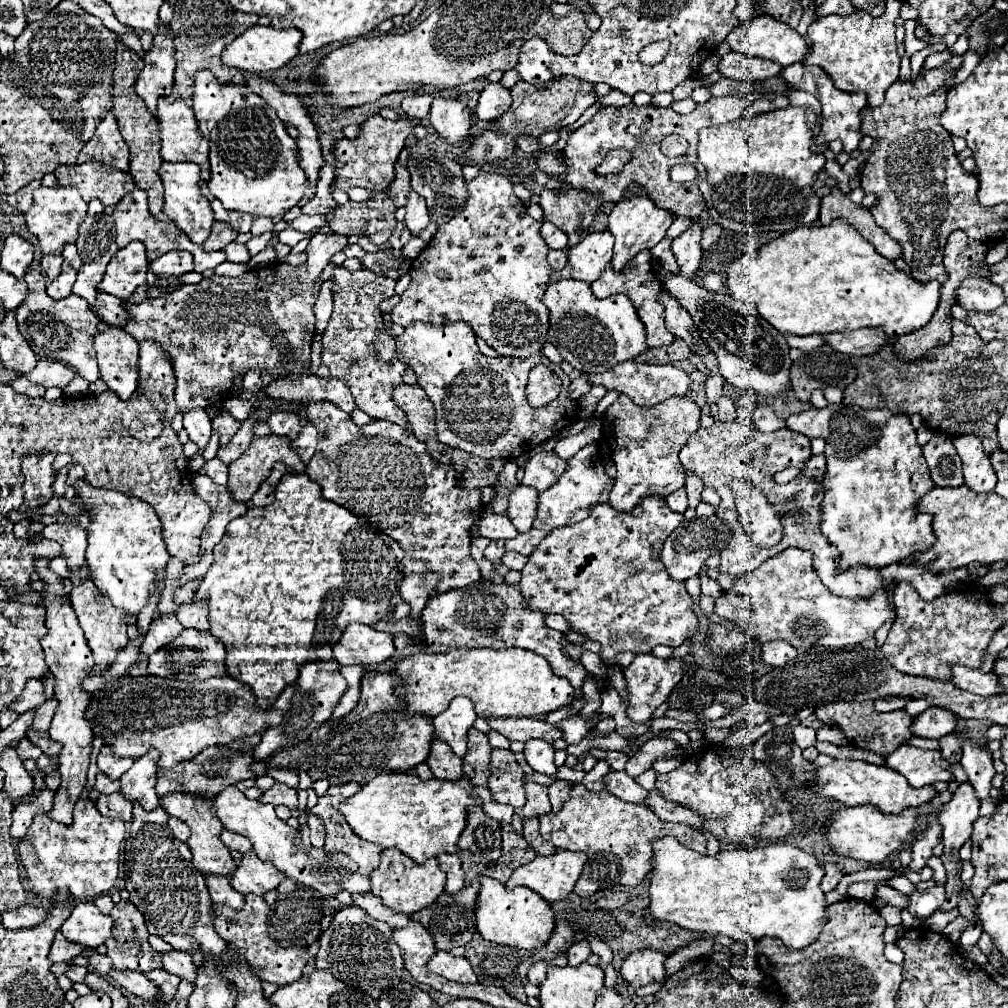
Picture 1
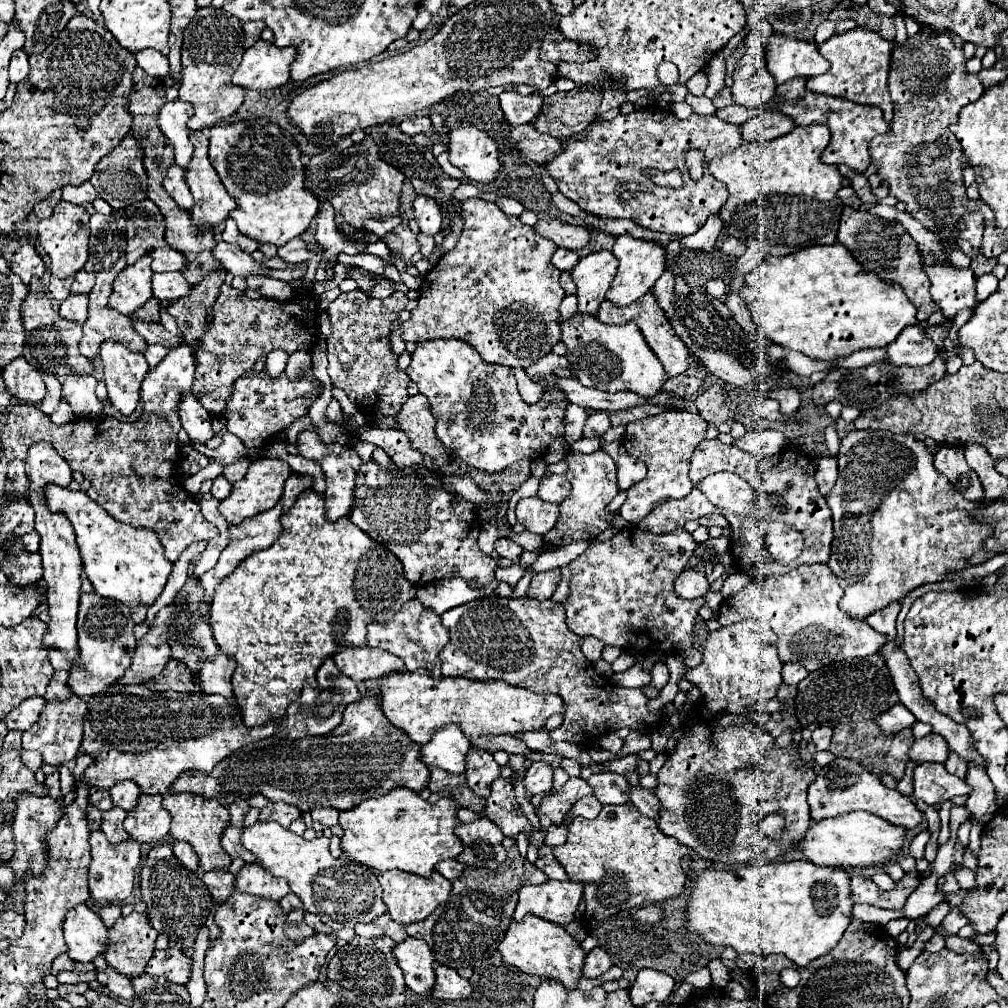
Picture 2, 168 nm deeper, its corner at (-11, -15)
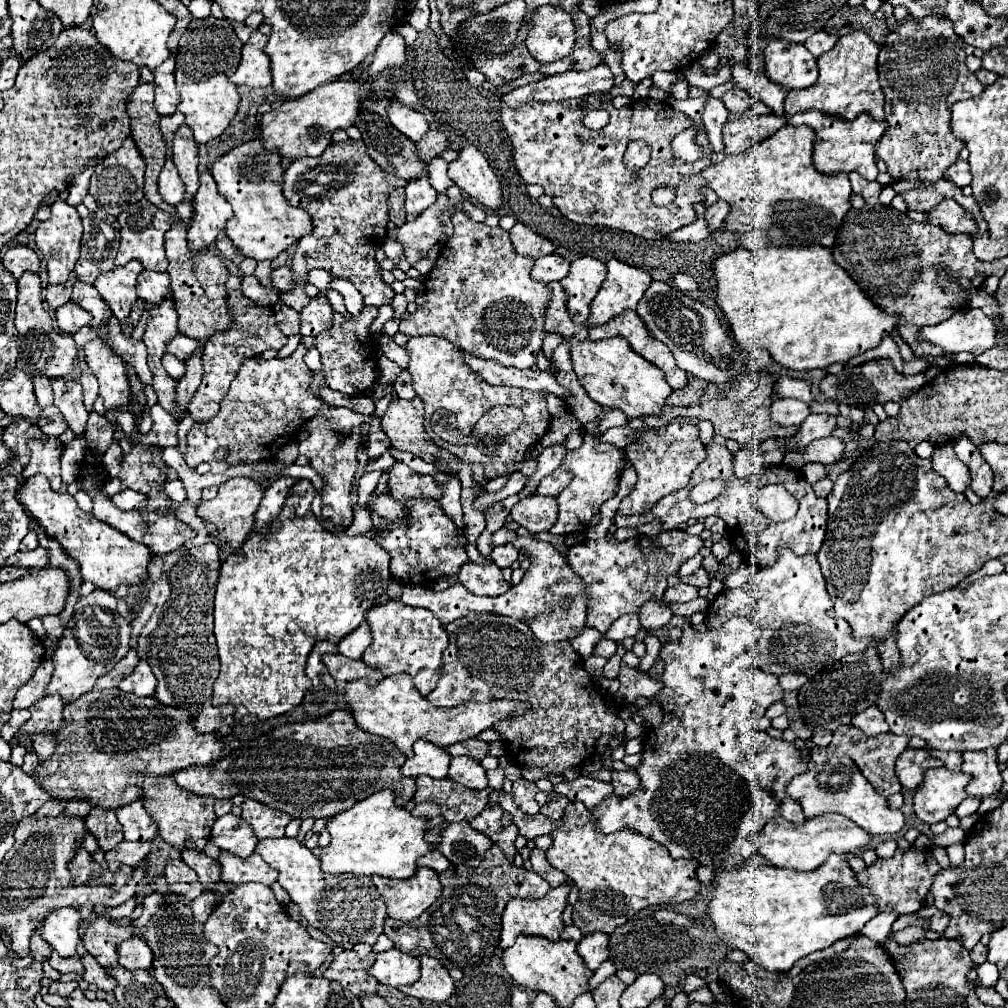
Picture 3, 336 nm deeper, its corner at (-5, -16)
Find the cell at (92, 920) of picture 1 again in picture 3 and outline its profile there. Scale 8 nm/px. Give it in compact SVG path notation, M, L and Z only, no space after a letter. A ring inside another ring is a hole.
M90 902L84 904L80 908L57 908L53 910L45 922L43 922L43 930L41 936L53 946L53 950L63 956L75 956L77 954L77 944L81 942L79 936L79 926L81 922L85 922L91 914L93 905Z

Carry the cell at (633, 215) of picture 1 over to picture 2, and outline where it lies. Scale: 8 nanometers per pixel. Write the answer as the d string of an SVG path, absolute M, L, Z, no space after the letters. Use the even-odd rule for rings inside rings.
M621 235L617 237L611 253L617 257L619 261L619 267L617 267L617 273L615 273L615 279L605 295L605 299L617 307L625 307L633 301L637 301L641 295L649 293L651 287L655 285L655 281L663 275L665 271L665 251L661 245L657 243L651 243L651 241L641 241L641 239L633 239L629 235Z

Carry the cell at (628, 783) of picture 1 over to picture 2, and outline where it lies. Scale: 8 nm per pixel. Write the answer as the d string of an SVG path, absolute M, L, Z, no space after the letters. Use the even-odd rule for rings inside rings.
M593 773L587 783L601 805L623 805L629 801L629 781L619 773Z

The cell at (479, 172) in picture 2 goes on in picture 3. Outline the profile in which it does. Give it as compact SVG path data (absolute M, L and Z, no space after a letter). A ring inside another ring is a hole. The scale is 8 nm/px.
M471 144L463 146L457 160L449 164L449 178L471 198L481 202L481 206L499 210L501 208L501 186L491 170L487 158L479 148Z

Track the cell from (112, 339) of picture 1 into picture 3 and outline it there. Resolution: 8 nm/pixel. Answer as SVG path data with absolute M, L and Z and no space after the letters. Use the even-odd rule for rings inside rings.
M95 338L91 342L87 342L83 346L85 350L85 358L87 358L87 364L91 368L91 372L97 376L99 380L99 394L103 396L103 402L105 402L105 408L107 410L113 410L113 408L121 408L121 406L127 406L131 402L131 386L129 386L129 374L127 374L127 362L115 354L103 340Z

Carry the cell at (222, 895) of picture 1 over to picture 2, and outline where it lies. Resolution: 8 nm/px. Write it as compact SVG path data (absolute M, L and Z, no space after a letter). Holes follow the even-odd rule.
M213 869L213 871L207 871L207 873L203 873L203 883L207 885L207 889L209 889L209 893L213 895L213 899L215 901L219 901L219 903L225 903L227 899L229 899L229 895L231 895L231 891L235 889L233 887L233 881L235 881L235 875L233 873L229 873L229 871L217 871L217 869Z

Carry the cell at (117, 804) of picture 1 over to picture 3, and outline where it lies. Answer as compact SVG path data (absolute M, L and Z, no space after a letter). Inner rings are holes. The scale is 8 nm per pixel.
M93 808L91 814L85 818L87 830L97 838L99 848L103 852L115 848L123 840L123 828L115 820L115 812L107 808Z

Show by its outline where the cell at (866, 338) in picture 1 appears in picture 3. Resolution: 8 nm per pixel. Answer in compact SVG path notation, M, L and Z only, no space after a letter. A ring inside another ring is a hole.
M963 308L963 310L955 312L955 316L951 316L949 320L945 320L937 326L921 328L919 338L945 350L945 354L957 354L963 350L971 352L971 354L979 354L979 352L983 352L995 344L995 326L993 326L991 318L983 314L981 308Z

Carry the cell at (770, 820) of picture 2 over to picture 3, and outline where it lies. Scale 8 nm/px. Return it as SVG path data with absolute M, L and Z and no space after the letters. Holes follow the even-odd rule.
M819 814L801 826L795 826L785 818L773 818L763 826L757 838L761 856L765 856L777 868L795 870L815 870L829 858L829 854L861 854L861 850L867 848L869 842L871 834L863 832L863 828L847 820L843 814Z

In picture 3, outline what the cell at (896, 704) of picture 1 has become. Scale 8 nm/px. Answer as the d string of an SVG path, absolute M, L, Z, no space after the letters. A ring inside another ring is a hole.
M871 706L871 708L863 710L861 714L853 716L851 724L857 726L859 730L863 730L865 736L877 736L877 734L883 734L883 732L889 732L889 724L887 724L883 712L879 712L877 706Z

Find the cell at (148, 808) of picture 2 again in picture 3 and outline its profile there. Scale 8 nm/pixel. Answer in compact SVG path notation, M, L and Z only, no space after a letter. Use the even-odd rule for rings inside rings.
M123 840L119 846L115 846L113 850L109 850L105 854L107 862L109 862L109 868L111 870L117 870L121 864L127 864L127 866L137 866L139 862L143 862L143 858L149 854L149 848L151 848L153 840L145 840L145 842L129 842L129 840Z

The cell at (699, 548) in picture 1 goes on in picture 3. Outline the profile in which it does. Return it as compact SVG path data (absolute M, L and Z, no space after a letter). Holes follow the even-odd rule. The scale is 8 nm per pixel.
M677 584L677 586L671 586L665 590L665 600L667 602L689 602L689 600L695 600L699 594L699 590L695 586L689 586L689 584Z

